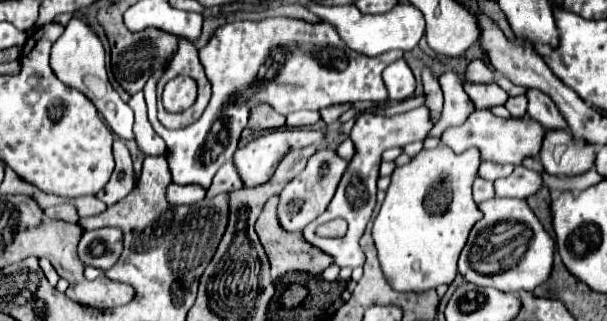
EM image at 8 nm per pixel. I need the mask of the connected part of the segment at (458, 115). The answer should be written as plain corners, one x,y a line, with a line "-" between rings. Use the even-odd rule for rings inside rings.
446,72
440,76
440,86
444,90
444,110
442,110
442,118
436,122
436,126
432,128
432,132
427,137
441,137
442,132
450,126
460,126
462,122
466,122
466,118
476,110
472,100
468,98
468,94
462,90
460,80
454,72

